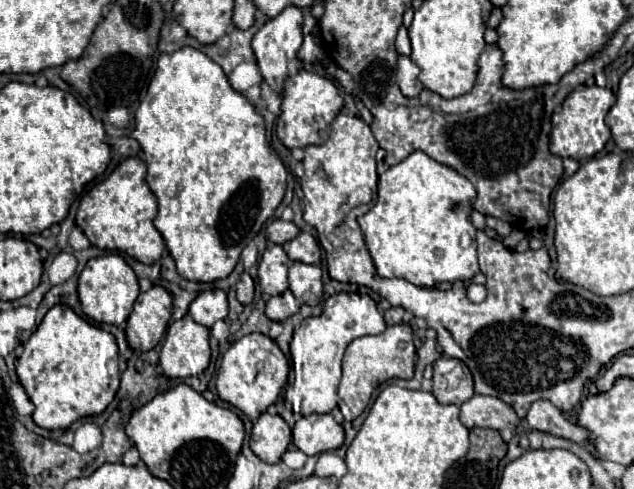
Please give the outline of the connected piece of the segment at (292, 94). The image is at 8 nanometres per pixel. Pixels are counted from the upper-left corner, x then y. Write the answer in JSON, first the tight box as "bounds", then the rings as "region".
{"bounds":[277,70,343,148],"region":[[[299,70],[295,76],[287,78],[283,86],[283,104],[281,116],[277,120],[277,138],[287,148],[305,148],[309,144],[323,144],[329,138],[329,124],[341,112],[343,98],[339,96],[337,86],[315,72]]]}

